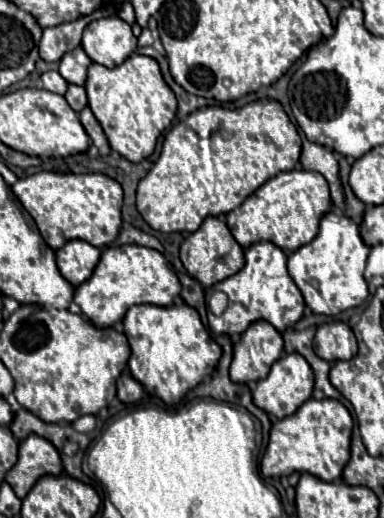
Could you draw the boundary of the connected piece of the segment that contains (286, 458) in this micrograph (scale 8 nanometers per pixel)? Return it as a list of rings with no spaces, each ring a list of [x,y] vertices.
[[[308,399],[300,409],[280,419],[272,425],[270,443],[262,457],[262,475],[278,477],[290,475],[294,471],[312,473],[322,481],[340,479],[344,465],[350,457],[350,437],[352,437],[352,417],[348,409],[336,399]]]

